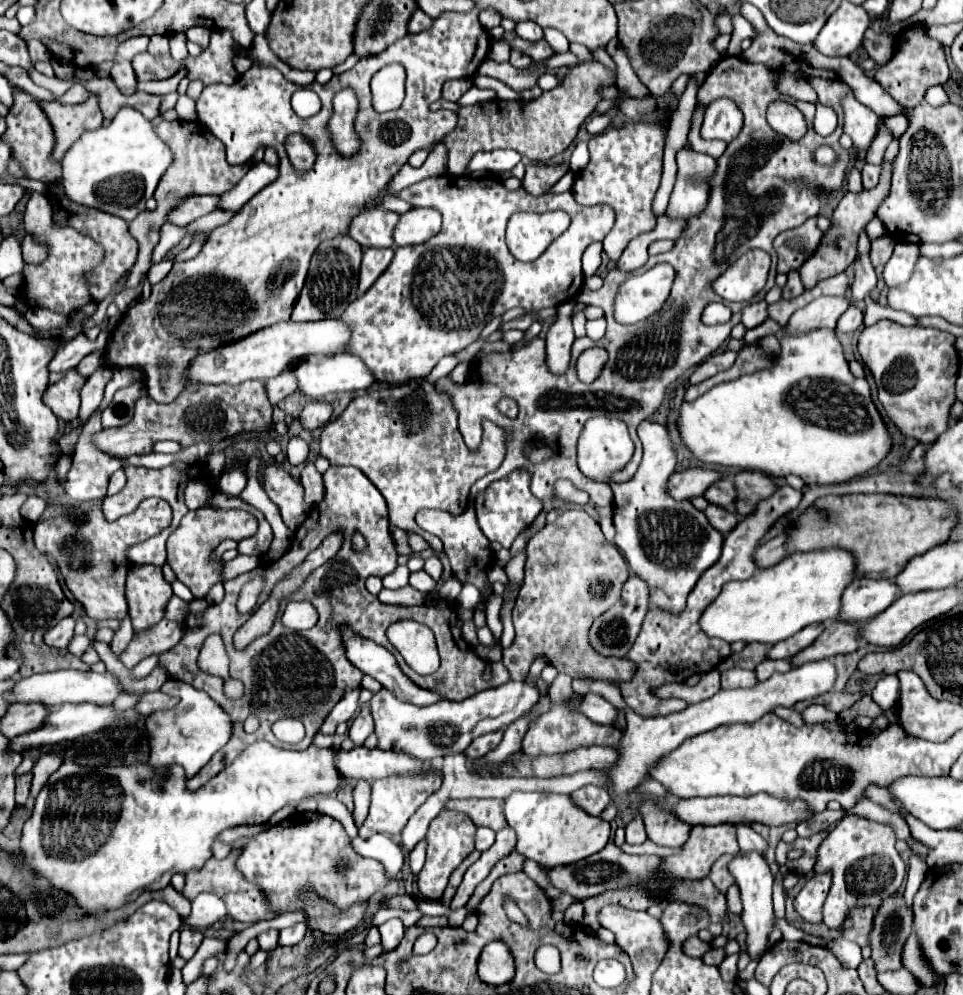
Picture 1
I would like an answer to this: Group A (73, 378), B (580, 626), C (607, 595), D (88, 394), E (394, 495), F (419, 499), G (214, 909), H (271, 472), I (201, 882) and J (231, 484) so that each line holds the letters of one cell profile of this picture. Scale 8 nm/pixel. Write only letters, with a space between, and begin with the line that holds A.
A
B C
D
E F
G
H
I
J

